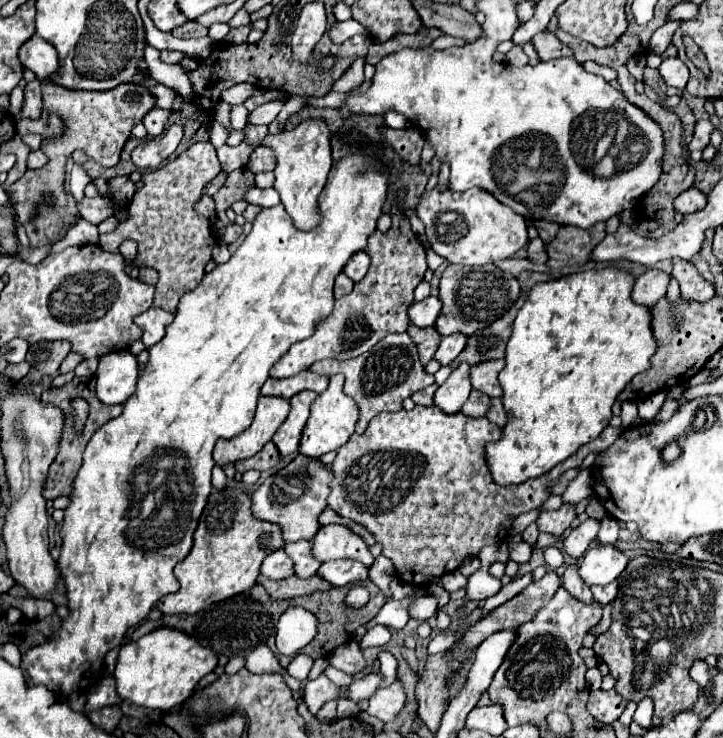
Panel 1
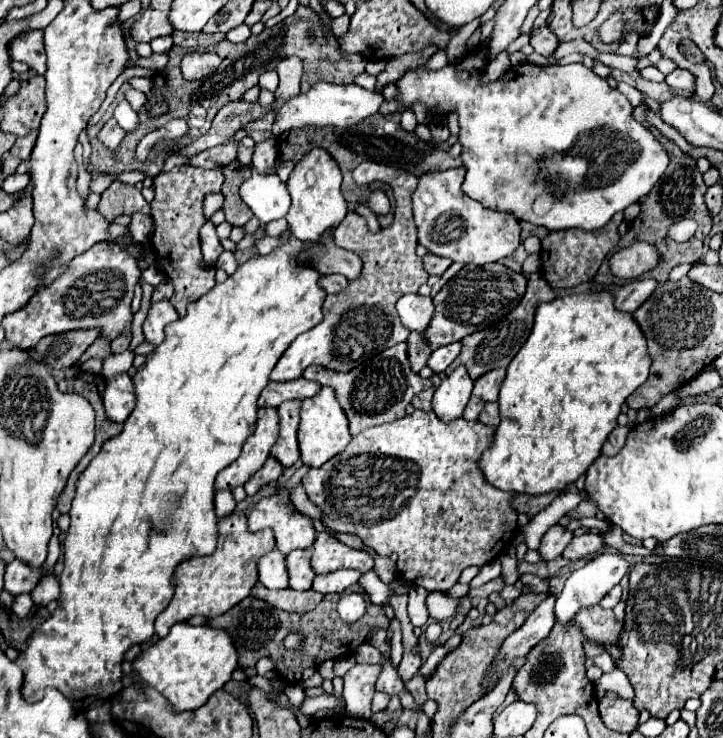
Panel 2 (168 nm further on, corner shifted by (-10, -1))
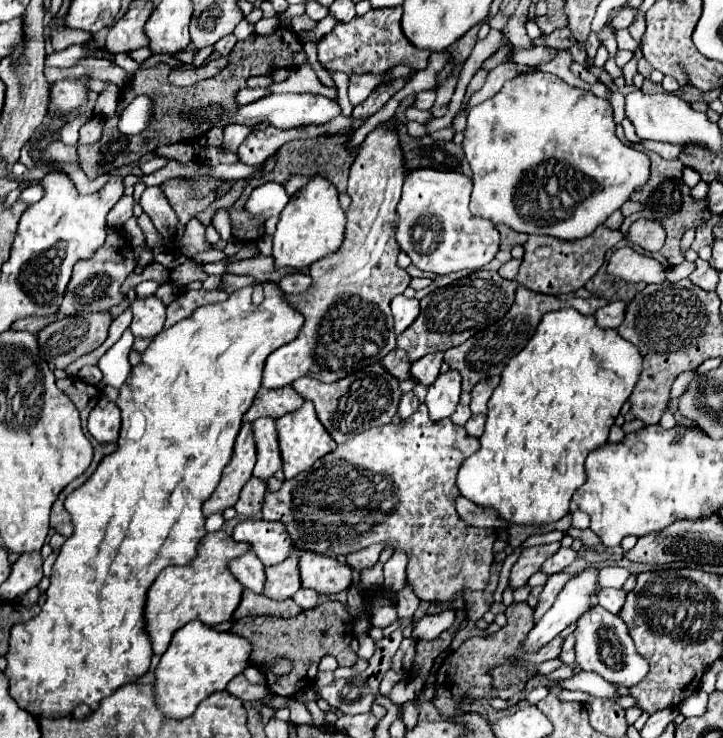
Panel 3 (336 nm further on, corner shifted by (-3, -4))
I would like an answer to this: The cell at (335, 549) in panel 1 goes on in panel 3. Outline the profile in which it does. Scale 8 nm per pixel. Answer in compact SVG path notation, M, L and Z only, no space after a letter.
M301 552L299 574L301 586L311 588L321 596L335 596L351 586L351 568L347 564L313 552Z

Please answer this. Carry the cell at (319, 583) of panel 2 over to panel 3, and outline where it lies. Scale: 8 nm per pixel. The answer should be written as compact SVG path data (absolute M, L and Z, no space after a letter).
M301 588L301 590L297 590L297 592L293 594L293 600L295 600L303 610L311 610L311 608L317 604L317 598L319 598L317 592L305 590L305 588Z

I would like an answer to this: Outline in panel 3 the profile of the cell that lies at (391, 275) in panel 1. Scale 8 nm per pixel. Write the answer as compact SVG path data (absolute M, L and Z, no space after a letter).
M377 124L375 130L367 134L351 166L347 184L351 206L347 208L343 246L309 268L313 280L309 290L285 296L287 304L297 308L305 322L293 342L269 354L263 370L265 388L289 386L301 376L335 382L379 362L395 348L389 302L397 294L403 294L411 280L409 274L397 266L399 246L395 242L395 206L401 198L403 178L405 164L401 160L397 134L389 126Z

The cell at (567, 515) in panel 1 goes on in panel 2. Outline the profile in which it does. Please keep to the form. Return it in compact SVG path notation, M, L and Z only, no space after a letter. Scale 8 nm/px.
M552 525L546 533L544 533L544 537L542 537L542 545L540 545L540 555L542 555L542 559L544 561L550 561L550 559L556 559L558 555L562 555L562 551L564 551L564 547L572 541L572 537L574 537L574 533L572 531L568 531L566 527L562 527L562 525Z

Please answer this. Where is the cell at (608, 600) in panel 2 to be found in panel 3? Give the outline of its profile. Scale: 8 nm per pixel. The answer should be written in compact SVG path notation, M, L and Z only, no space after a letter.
M603 588L599 594L599 604L609 612L619 614L619 610L625 602L625 596L627 596L627 592L623 588L619 588L619 590L617 588Z

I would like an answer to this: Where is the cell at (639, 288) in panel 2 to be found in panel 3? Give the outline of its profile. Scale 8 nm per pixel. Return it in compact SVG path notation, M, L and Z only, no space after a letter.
M611 302L611 304L607 304L607 306L603 306L597 314L595 314L595 320L597 320L597 326L599 328L617 328L621 322L623 322L623 318L625 318L625 308L627 308L627 304L625 302Z

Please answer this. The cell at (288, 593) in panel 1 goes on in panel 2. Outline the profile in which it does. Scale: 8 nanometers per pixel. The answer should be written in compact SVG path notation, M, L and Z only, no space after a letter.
M256 583L252 589L252 595L258 599L268 601L272 607L282 609L282 611L294 611L294 613L306 613L312 611L320 601L322 601L322 593L316 593L314 589L308 591L296 591L296 589L280 589L280 591L270 591L264 589L264 585Z

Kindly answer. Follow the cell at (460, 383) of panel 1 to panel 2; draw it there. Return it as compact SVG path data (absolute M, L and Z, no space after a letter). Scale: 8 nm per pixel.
M456 367L436 389L432 407L434 413L450 423L462 417L468 401L472 395L472 379L468 377L468 371L464 367Z

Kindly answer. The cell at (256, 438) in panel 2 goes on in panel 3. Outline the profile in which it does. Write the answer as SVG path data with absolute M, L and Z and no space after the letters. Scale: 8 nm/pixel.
M243 424L243 428L237 434L235 450L225 466L221 480L213 492L213 496L203 504L203 514L211 516L213 512L223 512L225 508L235 506L235 500L239 498L241 488L251 478L253 466L255 466L255 442L251 434L251 424Z

